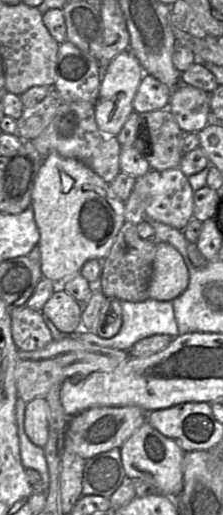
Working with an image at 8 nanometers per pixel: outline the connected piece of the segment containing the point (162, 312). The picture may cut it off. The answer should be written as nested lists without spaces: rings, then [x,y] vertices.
[[[147,299],[143,302],[121,301],[123,323],[120,331],[112,338],[106,339],[96,335],[94,332],[79,330],[70,335],[65,335],[77,341],[129,351],[137,342],[153,335],[169,335],[176,338],[179,334],[177,323],[175,321],[172,301],[156,301]]]

